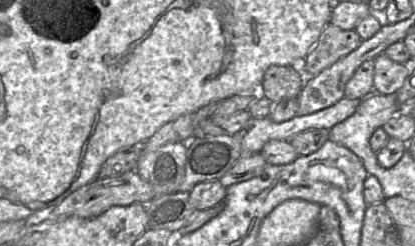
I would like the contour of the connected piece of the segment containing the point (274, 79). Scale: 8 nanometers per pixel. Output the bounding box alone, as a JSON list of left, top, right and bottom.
[259,65,305,103]

